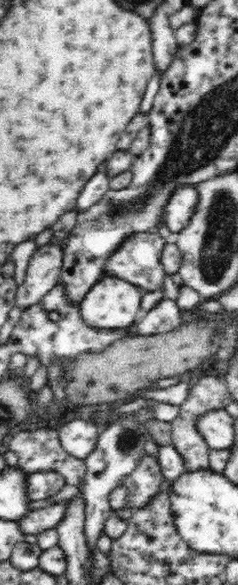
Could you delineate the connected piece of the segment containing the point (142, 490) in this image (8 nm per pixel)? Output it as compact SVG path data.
M146 454L141 464L123 481L129 489L128 504L135 507L149 500L149 496L153 496L159 488L161 478L164 476L158 462Z

